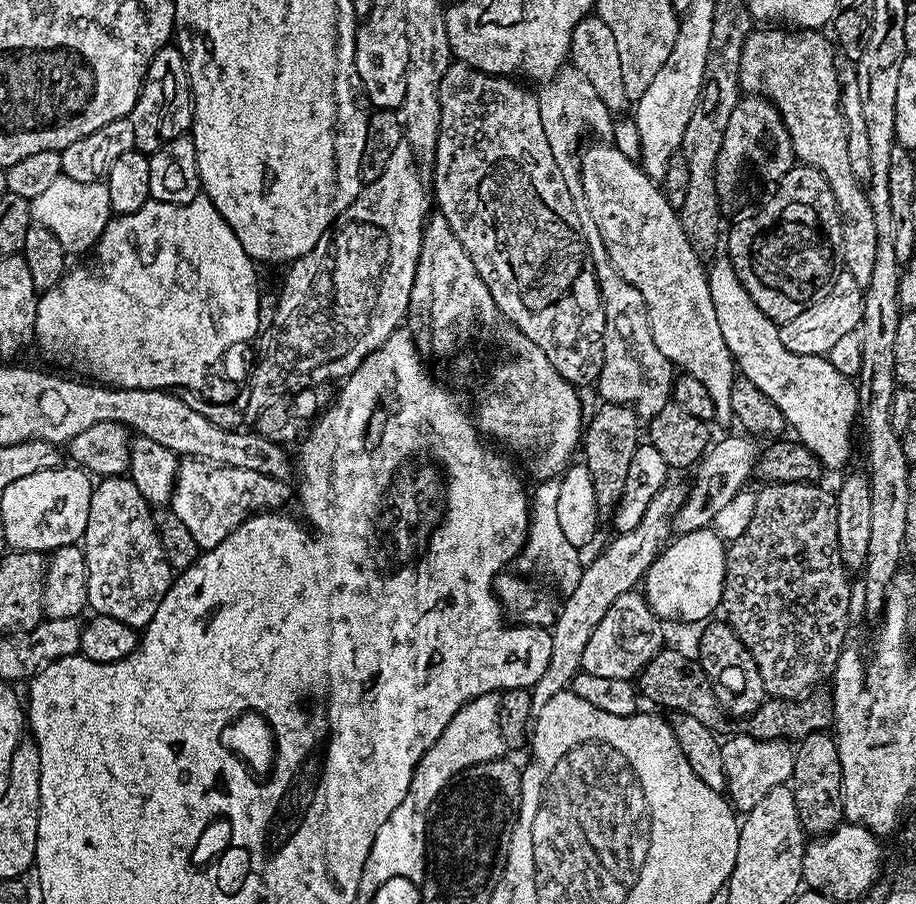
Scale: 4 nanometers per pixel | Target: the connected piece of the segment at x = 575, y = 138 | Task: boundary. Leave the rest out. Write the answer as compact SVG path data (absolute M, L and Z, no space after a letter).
M575 66L559 68L556 75L541 88L544 89L539 89L538 99L542 130L546 130L546 142L550 142L558 170L562 170L562 178L566 178L566 190L570 190L570 198L574 198L574 210L578 210L582 230L588 237L588 249L596 264L600 298L604 301L604 361L598 381L599 399L610 404L629 404L641 418L657 416L672 400L674 365L668 361L666 354L662 354L662 350L658 350L658 346L654 346L648 307L642 294L634 285L626 282L622 274L618 274L610 262L610 254L606 254L598 222L594 222L594 214L590 214L590 206L586 202L586 190L582 186L580 173L580 139L584 131L589 128L596 138L611 137L614 113L608 109L606 102L602 102L602 98L598 98L598 90L590 86L590 78L586 78L586 74Z

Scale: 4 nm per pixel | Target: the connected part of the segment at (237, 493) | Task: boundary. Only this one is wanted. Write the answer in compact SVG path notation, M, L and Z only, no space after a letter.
M184 458L180 460L176 485L172 491L170 507L178 519L190 530L194 542L198 542L201 550L218 546L218 542L225 540L232 531L242 522L246 522L258 512L280 510L288 499L293 499L294 488L288 480L279 480L270 474L258 474L258 470L240 470L238 466L221 466L209 460Z

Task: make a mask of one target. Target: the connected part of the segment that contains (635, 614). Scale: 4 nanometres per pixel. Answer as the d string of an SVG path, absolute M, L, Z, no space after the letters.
M633 590L622 594L620 598L615 599L614 604L606 611L606 616L597 625L597 628L590 636L586 644L585 652L581 658L581 669L590 674L598 674L598 678L622 678L623 680L632 680L639 677L640 672L654 658L661 648L665 647L664 628L656 611L648 605L648 598L643 591Z

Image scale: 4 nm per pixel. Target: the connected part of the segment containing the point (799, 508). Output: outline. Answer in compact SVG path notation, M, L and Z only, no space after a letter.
M797 482L795 484L764 484L756 492L757 505L754 506L754 516L750 526L746 527L742 536L731 541L727 545L728 561L726 562L726 574L724 575L724 598L722 612L725 612L727 623L738 634L740 641L750 650L750 654L756 662L762 674L764 691L769 697L777 700L799 700L801 696L807 696L813 690L819 689L820 684L829 679L836 671L836 663L841 652L846 647L844 639L848 636L848 619L852 616L852 584L848 581L849 569L844 567L842 554L838 544L838 506L836 497L830 491L819 488L816 482Z

